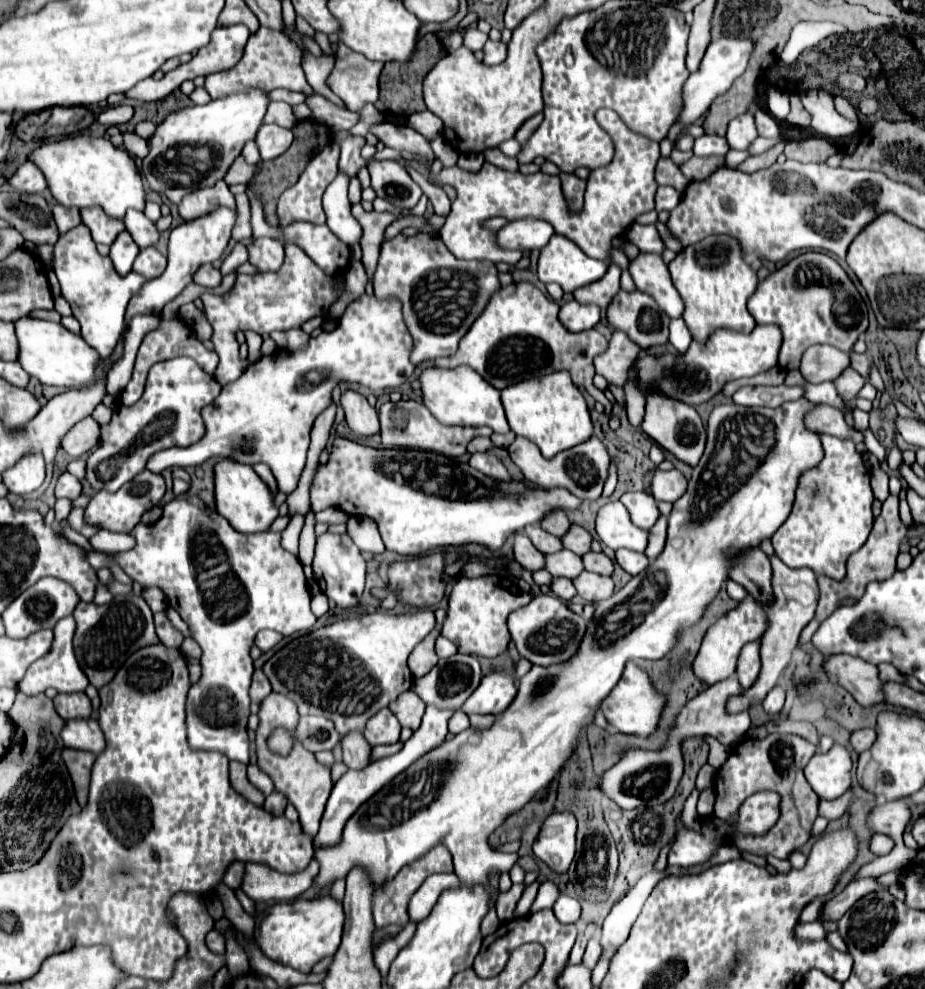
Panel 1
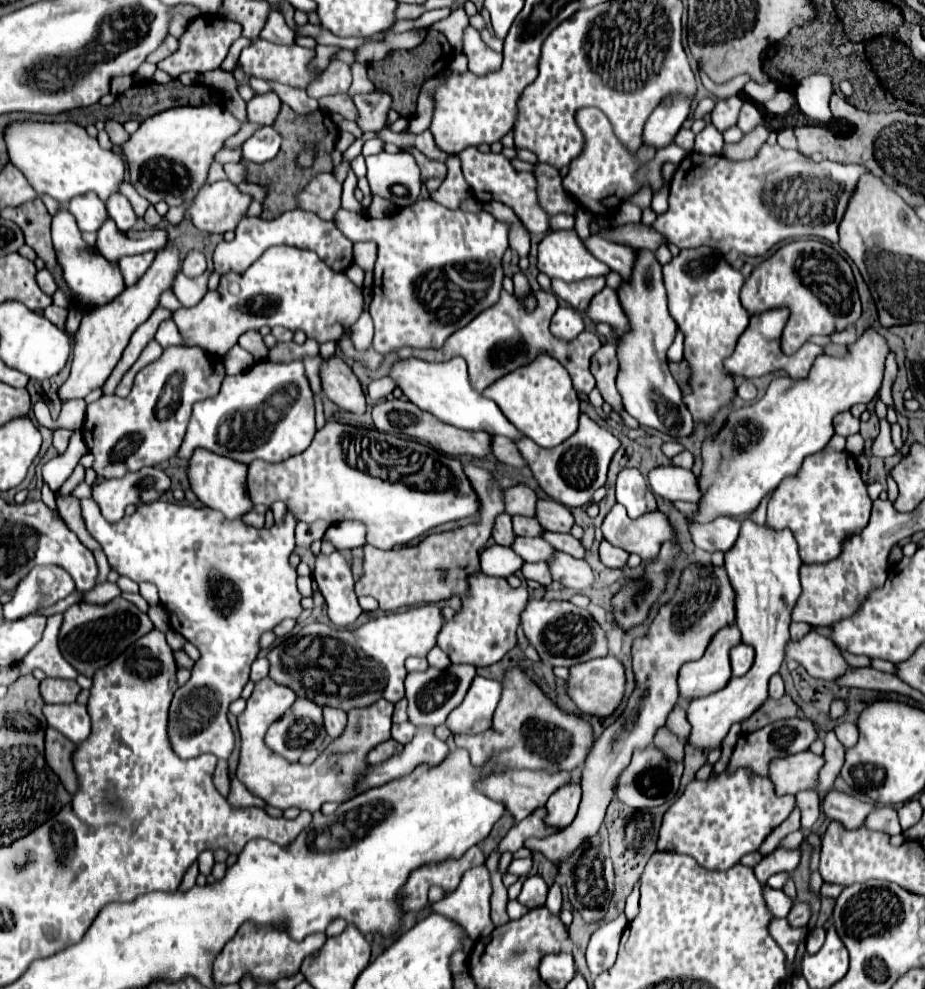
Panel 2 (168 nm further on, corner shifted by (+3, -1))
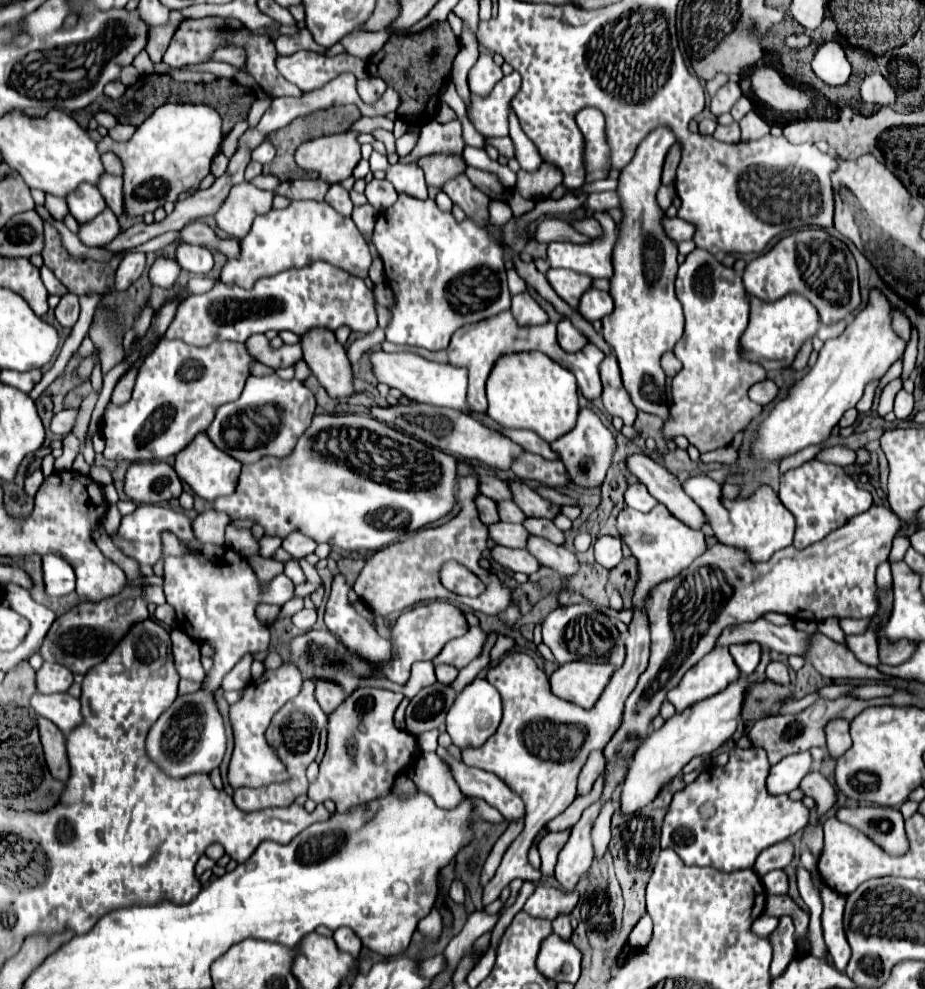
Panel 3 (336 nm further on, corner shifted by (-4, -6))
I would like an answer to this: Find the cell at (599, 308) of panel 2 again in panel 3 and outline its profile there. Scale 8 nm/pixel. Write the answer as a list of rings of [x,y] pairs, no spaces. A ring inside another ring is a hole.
[[[588,290],[584,294],[584,302],[580,300],[580,306],[578,306],[578,312],[584,314],[588,322],[602,320],[612,310],[614,310],[614,300],[608,292],[602,292],[602,290]]]

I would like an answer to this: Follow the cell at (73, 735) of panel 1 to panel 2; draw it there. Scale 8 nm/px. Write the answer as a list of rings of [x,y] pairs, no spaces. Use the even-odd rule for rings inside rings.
[[[43,705],[43,715],[51,727],[63,733],[73,743],[81,743],[91,733],[91,721],[85,705]]]

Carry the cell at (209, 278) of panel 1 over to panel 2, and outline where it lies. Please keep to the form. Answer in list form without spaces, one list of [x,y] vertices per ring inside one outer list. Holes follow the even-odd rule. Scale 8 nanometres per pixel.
[[[189,251],[189,253],[183,257],[181,271],[183,271],[187,277],[197,277],[197,275],[201,275],[205,269],[207,269],[207,265],[205,265],[205,255],[203,255],[201,251]]]

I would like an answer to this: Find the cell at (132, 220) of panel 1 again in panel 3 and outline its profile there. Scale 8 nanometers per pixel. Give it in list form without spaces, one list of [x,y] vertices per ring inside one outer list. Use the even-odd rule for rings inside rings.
[[[106,174],[106,178],[102,178],[102,186],[98,188],[106,200],[106,204],[110,206],[110,210],[120,218],[122,214],[126,214],[126,204],[124,204],[124,190],[122,190],[122,178]]]

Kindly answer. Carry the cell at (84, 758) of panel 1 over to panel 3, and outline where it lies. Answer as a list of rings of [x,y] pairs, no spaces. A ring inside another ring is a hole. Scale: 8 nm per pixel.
[[[40,718],[40,740],[44,746],[44,756],[50,774],[66,782],[70,778],[70,764],[66,756],[66,736],[46,718]]]

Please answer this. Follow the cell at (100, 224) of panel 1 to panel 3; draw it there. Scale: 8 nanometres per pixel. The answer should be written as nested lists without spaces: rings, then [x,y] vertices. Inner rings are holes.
[[[82,186],[82,190],[74,190],[74,194],[66,198],[66,202],[68,202],[70,214],[78,220],[78,224],[86,224],[94,220],[106,208],[106,202],[100,190],[94,186]]]

